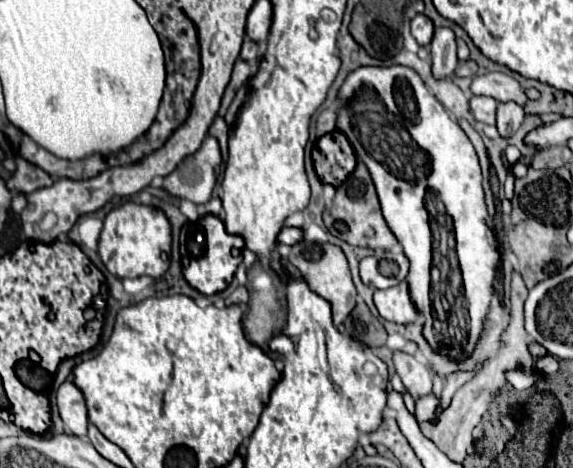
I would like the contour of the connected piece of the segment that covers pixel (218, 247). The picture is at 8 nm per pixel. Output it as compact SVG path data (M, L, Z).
M204 215L194 223L188 221L180 231L180 255L182 261L186 261L184 277L196 291L204 295L220 293L230 285L238 265L242 263L242 249L244 239L240 235L228 235L224 223L214 215Z

